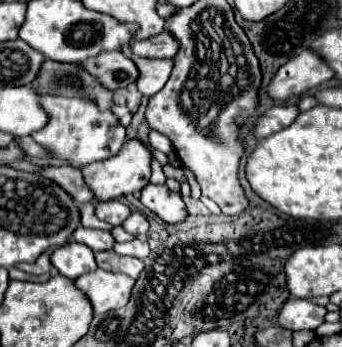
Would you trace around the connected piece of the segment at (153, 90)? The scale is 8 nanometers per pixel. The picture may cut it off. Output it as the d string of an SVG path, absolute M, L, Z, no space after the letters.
M125 44L120 49L123 54L131 58L137 68L139 68L139 80L137 80L137 90L143 96L153 96L157 94L163 84L167 82L169 74L171 74L171 66L173 60L153 60L153 58L137 58L137 55L131 52L130 44Z

